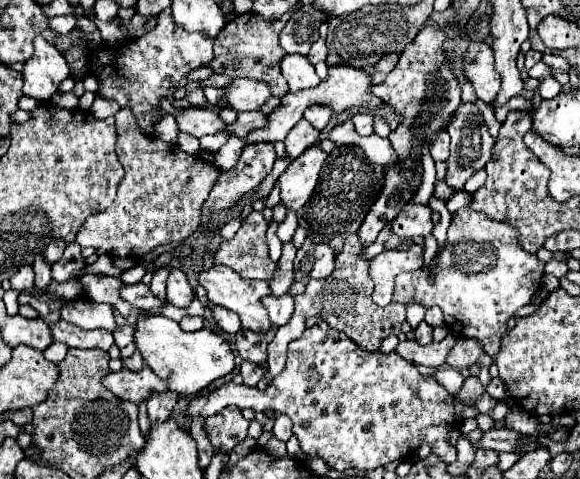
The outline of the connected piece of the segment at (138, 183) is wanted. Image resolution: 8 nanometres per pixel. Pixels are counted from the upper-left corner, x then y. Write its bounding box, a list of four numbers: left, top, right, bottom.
[77,107,219,257]

